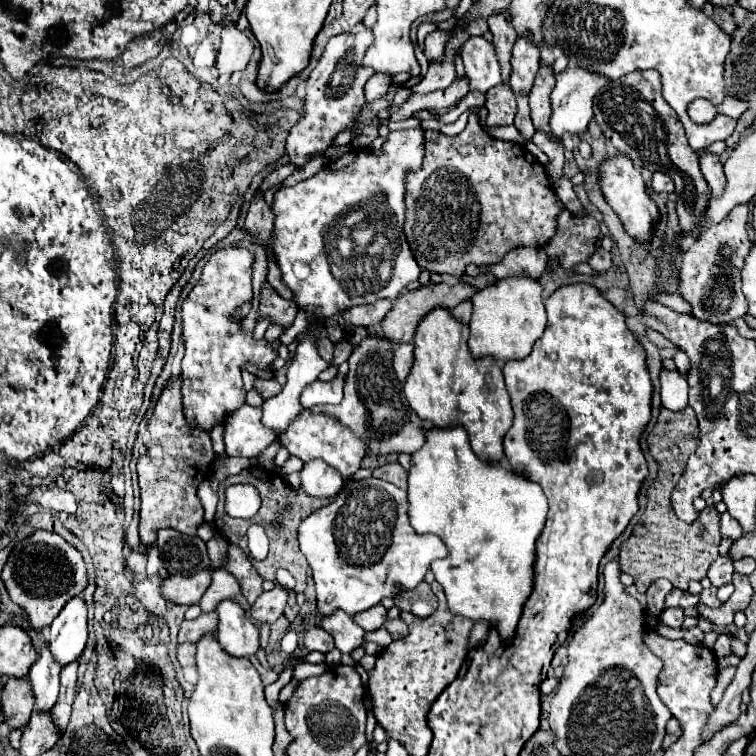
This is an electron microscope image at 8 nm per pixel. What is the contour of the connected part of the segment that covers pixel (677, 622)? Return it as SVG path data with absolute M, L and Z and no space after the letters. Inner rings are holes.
M667 608L667 610L661 612L659 620L661 620L663 624L671 626L671 628L681 628L681 624L683 624L683 620L685 620L685 614L683 614L681 608Z

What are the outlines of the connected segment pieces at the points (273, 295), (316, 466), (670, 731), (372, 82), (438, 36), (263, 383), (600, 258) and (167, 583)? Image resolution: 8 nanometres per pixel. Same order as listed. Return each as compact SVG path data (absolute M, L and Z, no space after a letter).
M265 284L261 292L261 306L259 306L259 318L271 316L273 322L289 328L293 324L293 318L297 314L297 304L293 300L281 298L269 284Z
M311 460L301 470L301 486L309 496L329 498L343 488L343 476L325 460Z
M671 718L667 722L667 736L663 740L663 748L667 750L671 744L675 744L679 740L679 736L681 736L681 726L679 726L679 722L675 718Z
M373 74L367 80L367 84L365 84L365 100L367 102L373 102L373 100L383 98L387 94L387 88L389 86L391 86L391 76L387 76L387 74L383 74L383 76Z
M435 30L435 32L427 34L423 54L427 56L429 64L433 64L433 62L441 62L441 60L443 60L445 44L447 44L449 40L451 40L451 30Z
M271 378L271 380L257 380L255 390L267 400L267 398L273 398L277 392L281 392L281 386L279 386L279 382L275 378Z
M597 246L597 250L593 252L593 256L589 258L589 266L595 270L595 272L605 272L611 268L611 252L603 250L601 246Z
M203 570L193 576L169 576L161 584L161 592L167 600L175 604L191 606L191 604L199 604L209 584L211 584L211 572Z

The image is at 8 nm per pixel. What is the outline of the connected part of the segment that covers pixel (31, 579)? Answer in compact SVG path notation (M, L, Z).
M37 530L29 538L17 542L1 572L5 588L13 602L17 602L29 620L29 628L43 630L49 626L57 612L87 588L85 562L77 548L67 544L59 534Z

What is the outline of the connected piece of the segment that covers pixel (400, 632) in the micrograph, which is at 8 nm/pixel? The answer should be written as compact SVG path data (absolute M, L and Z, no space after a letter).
M401 618L387 620L387 622L385 622L385 628L389 630L389 634L391 634L391 638L393 638L393 640L403 638L405 634L409 634L409 628L407 628L407 624L405 624Z

